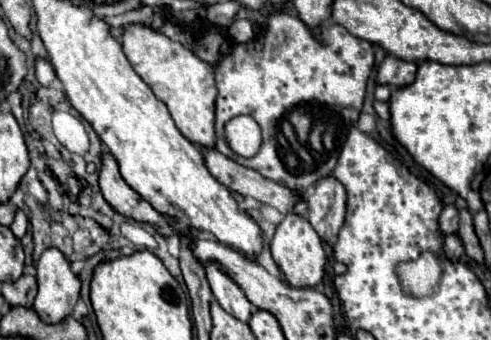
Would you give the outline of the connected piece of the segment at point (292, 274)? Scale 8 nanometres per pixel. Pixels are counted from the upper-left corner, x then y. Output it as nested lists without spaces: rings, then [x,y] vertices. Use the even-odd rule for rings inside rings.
[[[288,212],[284,216],[284,220],[276,226],[276,234],[270,242],[270,252],[272,252],[272,258],[278,264],[278,268],[284,274],[288,284],[292,284],[296,288],[300,288],[300,286],[318,286],[320,284],[320,280],[325,274],[327,255],[324,248],[322,248],[320,236],[310,226],[310,222],[306,218],[302,218],[300,214]]]

